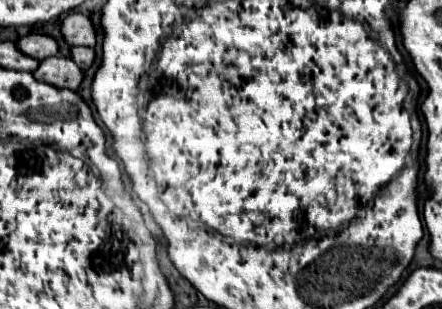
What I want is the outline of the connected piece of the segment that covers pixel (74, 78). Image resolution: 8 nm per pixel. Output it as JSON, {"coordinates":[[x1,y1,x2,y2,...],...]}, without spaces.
{"coordinates":[[55,55,51,59,43,59,41,67,33,73,39,81,51,83,55,87,67,87,77,91,85,73,77,67,77,63,73,63,69,57,61,57]]}

